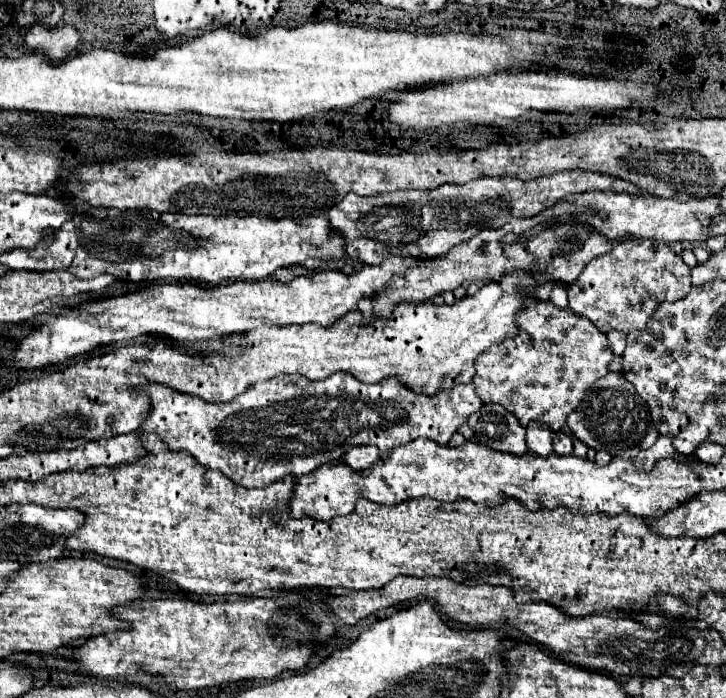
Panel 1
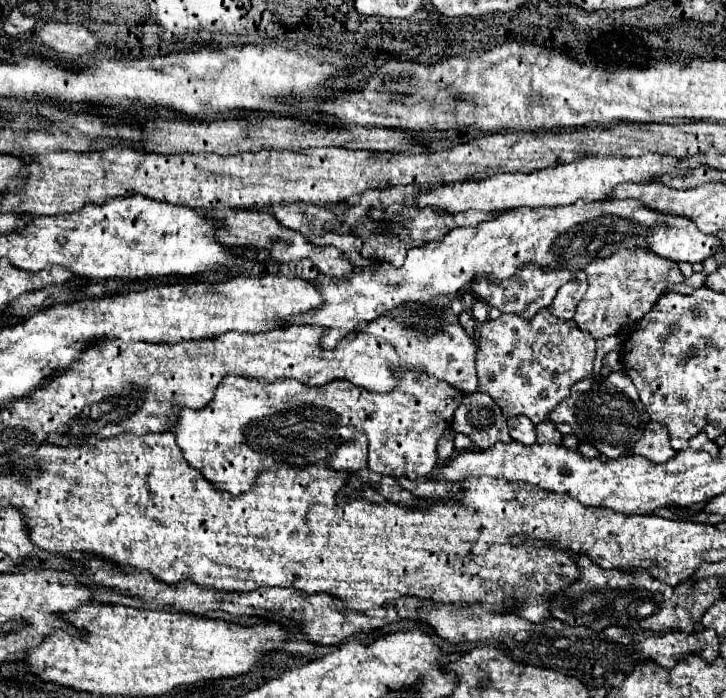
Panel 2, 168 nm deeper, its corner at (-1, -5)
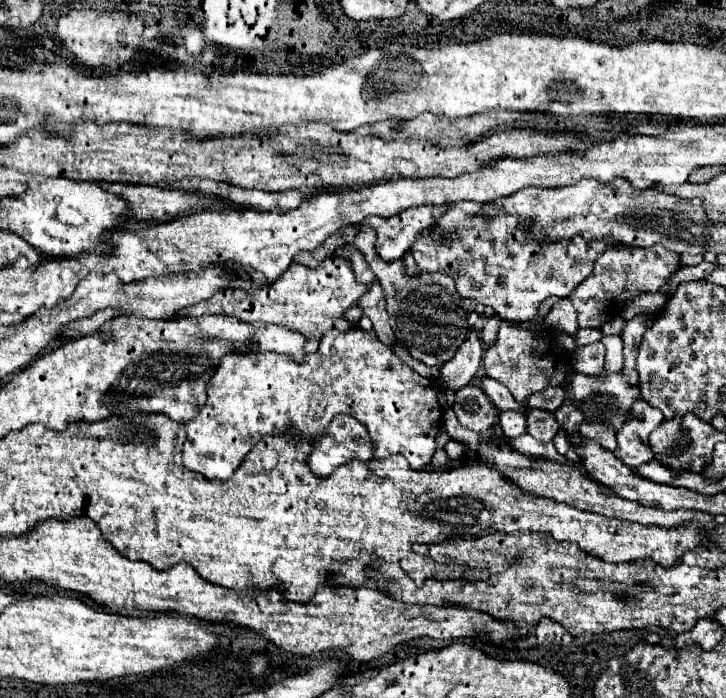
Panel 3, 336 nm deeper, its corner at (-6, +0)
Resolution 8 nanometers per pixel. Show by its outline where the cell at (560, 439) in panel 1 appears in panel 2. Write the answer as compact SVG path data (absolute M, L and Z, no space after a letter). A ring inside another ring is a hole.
M542 422L542 424L536 424L536 442L538 444L562 444L562 434L554 428L552 422Z

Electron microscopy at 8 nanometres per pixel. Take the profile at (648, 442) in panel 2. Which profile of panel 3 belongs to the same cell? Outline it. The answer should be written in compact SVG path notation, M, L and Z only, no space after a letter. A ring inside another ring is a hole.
M639 399L635 401L631 409L631 419L625 423L625 427L617 433L617 449L613 451L615 457L619 457L627 467L637 469L639 465L645 465L653 461L649 435L655 427L663 423L663 413L655 407L651 407L647 401Z

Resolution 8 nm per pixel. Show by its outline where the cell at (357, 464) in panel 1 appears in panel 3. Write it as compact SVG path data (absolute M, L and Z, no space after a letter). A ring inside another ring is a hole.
M337 415L327 427L327 433L317 443L313 443L313 451L307 463L319 477L327 477L339 465L353 459L373 459L371 437L367 433L367 427L355 417Z

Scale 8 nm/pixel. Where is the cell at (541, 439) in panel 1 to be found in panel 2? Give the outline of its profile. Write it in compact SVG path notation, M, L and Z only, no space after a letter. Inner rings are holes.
M526 416L508 418L508 428L510 428L510 436L512 436L514 442L520 442L520 444L526 444L526 446L536 442L534 424Z

